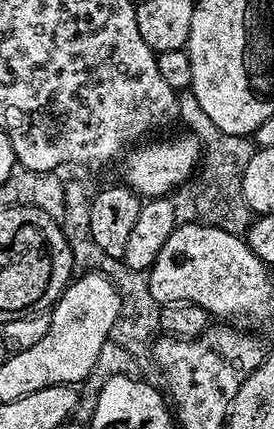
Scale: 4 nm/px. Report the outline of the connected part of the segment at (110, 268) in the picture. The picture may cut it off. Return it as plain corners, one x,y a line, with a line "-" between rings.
106,257
103,258
99,270
100,273
106,274
112,280
121,301
119,316
109,333
111,341
120,348
125,348
134,357
141,366
141,377
144,381
154,384
160,383
163,375
153,360
151,347
161,330
160,312
163,306
162,303
155,300
155,296
151,296
148,273
135,268
127,268
127,264
120,258

